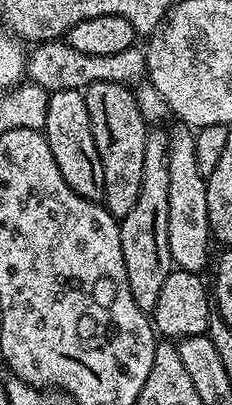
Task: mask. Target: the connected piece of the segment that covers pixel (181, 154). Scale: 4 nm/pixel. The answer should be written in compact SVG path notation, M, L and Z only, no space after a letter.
M179 127L180 129L171 130L168 138L168 166L170 167L170 224L168 227L167 237L170 242L170 255L172 256L172 264L177 269L184 269L186 272L203 274L203 269L210 265L210 257L208 261L208 248L214 245L214 238L210 231L210 210L206 208L206 187L208 186L206 178L202 175L202 171L198 171L198 159L194 156L194 143L196 142L195 132L188 127Z

